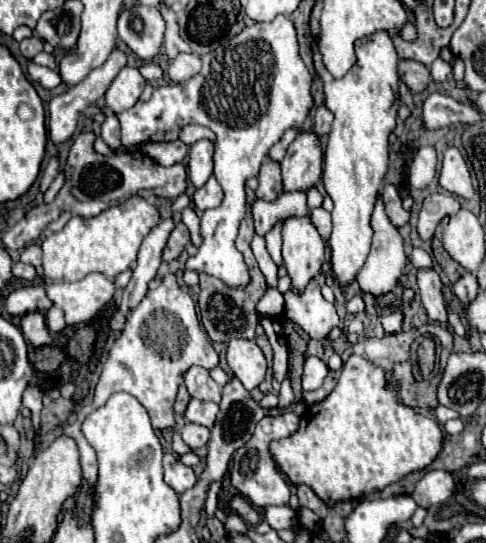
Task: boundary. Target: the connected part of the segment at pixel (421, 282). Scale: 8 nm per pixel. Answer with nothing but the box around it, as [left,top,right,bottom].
[418,271,448,325]

